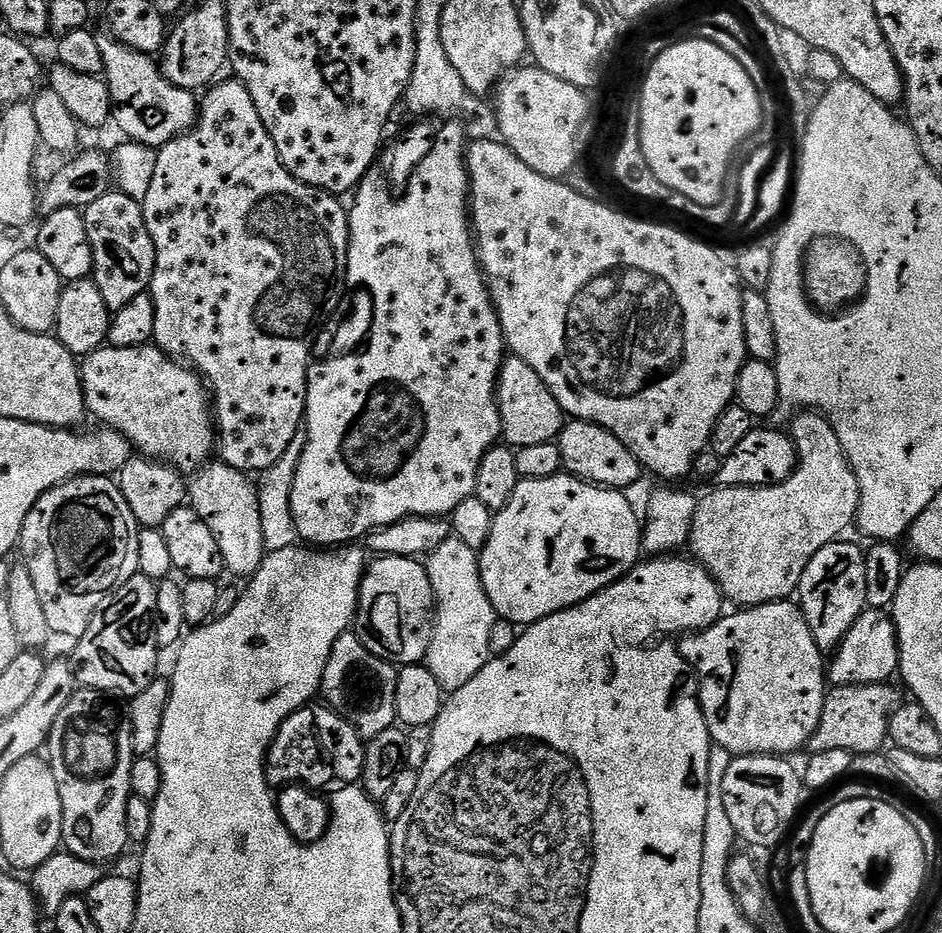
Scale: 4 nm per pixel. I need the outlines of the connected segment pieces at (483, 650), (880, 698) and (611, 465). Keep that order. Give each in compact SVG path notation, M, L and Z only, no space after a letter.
M449 538L430 553L426 567L436 596L436 631L426 657L426 667L434 678L438 678L438 686L451 694L462 690L470 678L488 665L492 656L491 631L498 617L482 586L478 552L466 546L466 542Z
M859 684L853 688L833 687L824 697L824 713L820 719L820 726L806 748L809 753L825 752L826 750L846 750L851 752L853 757L871 757L885 743L889 743L888 723L893 712L900 707L902 697L888 684Z
M569 419L560 431L558 443L562 450L563 471L586 480L590 484L599 484L602 488L628 490L631 484L636 484L642 475L638 458L614 438L602 426L592 424L589 420Z

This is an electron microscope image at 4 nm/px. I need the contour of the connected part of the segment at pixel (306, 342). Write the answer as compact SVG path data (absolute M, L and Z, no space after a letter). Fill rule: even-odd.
M235 78L223 80L213 83L203 93L205 96L204 100L202 96L196 123L187 132L158 149L154 178L151 179L150 190L142 201L146 230L150 230L156 251L154 278L150 289L154 302L152 340L155 347L161 348L173 358L183 358L207 383L208 380L212 383L212 392L216 395L214 424L219 432L219 459L240 472L263 474L275 466L278 458L286 454L290 445L297 443L296 431L299 428L301 431L308 410L308 369L314 360L316 341L328 321L337 315L344 292L348 289L348 208L340 205L341 201L331 192L306 186L290 175L286 166L282 166L282 158L278 158L278 150L262 118L258 116L258 106L254 106L250 90Z

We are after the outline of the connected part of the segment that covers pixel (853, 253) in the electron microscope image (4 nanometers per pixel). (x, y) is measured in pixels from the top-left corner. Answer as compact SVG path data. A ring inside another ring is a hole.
M837 232L813 234L812 242L804 254L804 276L800 281L800 292L808 295L808 301L816 312L840 317L850 309L857 309L866 302L870 294L872 271L864 248L849 236Z

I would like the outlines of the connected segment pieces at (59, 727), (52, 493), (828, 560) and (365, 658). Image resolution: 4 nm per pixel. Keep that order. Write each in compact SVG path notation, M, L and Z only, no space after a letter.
M81 687L70 698L70 702L66 702L66 710L62 710L62 714L58 714L58 722L54 722L54 730L48 736L46 745L46 759L52 765L54 770L54 778L58 782L58 794L62 794L62 822L64 823L64 839L63 847L71 852L73 856L88 860L91 864L101 866L107 865L107 860L116 860L124 852L124 847L129 847L128 831L126 830L126 806L132 795L132 783L130 782L130 774L132 773L132 761L137 759L136 751L132 745L132 710L131 707L123 699L113 698L111 695L98 692L95 688Z
M77 476L74 480L51 488L42 494L42 498L38 498L20 531L18 552L24 555L23 565L34 578L34 586L42 598L42 607L52 633L57 637L84 636L92 621L105 607L109 599L108 592L115 593L126 582L130 582L130 578L138 575L141 531L140 523L134 518L119 483L106 476Z
M844 543L827 544L818 550L818 554L810 558L798 589L798 607L810 626L810 634L814 634L814 642L818 642L820 651L825 654L839 648L856 619L866 611L868 602L865 549Z
M349 630L334 642L334 650L320 684L323 703L349 720L361 737L371 738L382 734L397 723L394 694L398 686L397 665L376 657L367 649L355 631Z

